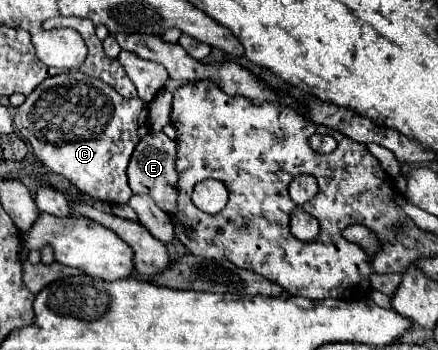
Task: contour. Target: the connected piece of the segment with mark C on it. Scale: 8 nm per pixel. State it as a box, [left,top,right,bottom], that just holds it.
[17,70,151,204]

